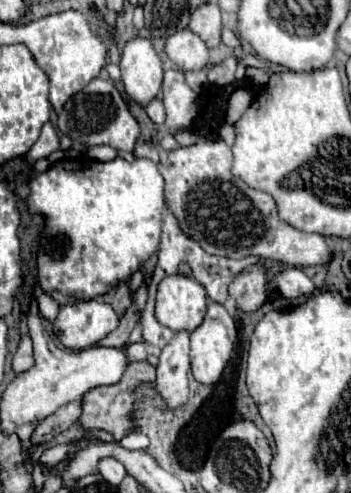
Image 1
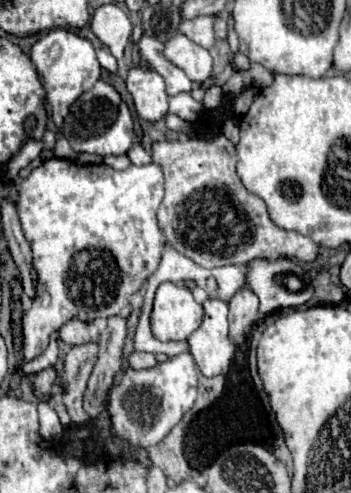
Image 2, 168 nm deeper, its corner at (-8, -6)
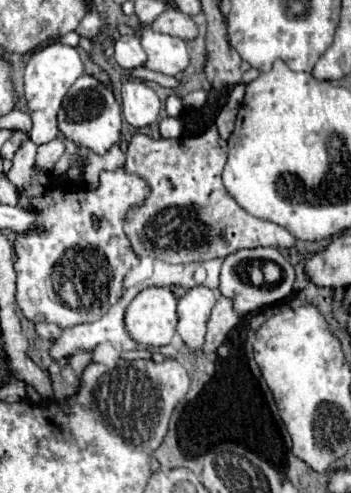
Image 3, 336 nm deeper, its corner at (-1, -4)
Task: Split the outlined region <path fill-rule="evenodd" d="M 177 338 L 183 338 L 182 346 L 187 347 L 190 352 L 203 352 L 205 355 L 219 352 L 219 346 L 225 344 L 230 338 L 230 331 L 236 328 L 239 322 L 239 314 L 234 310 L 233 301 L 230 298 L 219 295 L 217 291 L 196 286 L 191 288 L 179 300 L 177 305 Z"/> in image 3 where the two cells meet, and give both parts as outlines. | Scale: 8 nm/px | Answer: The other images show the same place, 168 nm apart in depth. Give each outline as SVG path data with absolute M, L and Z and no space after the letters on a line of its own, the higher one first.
M196 286L179 300L177 305L177 338L180 336L183 338L181 344L187 347L190 352L202 352L206 338L206 327L218 297L217 291L205 288L205 286Z
M219 295L206 327L206 338L202 352L205 355L219 352L219 346L223 344L223 340L226 344L231 336L230 331L236 328L237 322L239 322L239 314L234 310L233 301Z

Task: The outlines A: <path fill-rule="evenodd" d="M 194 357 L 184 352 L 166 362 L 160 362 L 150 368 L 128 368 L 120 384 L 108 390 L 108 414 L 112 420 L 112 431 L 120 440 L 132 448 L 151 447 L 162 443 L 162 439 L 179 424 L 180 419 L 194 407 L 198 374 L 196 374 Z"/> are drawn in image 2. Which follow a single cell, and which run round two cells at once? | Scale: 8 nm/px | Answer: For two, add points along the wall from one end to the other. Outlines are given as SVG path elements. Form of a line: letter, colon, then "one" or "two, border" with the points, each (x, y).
A: one

